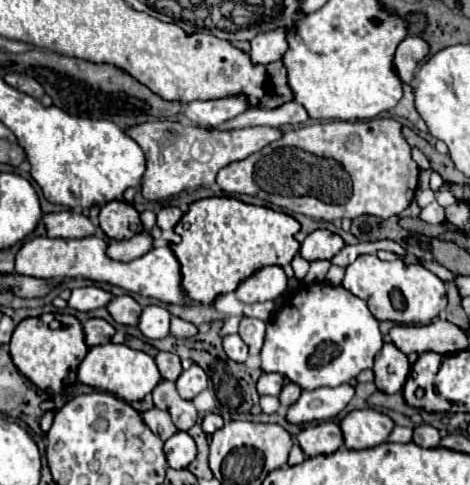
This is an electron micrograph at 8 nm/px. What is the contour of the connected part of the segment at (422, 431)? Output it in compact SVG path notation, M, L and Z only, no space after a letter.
M421 424L415 428L415 434L413 434L415 444L419 444L423 448L437 448L439 440L441 440L441 434L437 428L433 428L429 424Z

